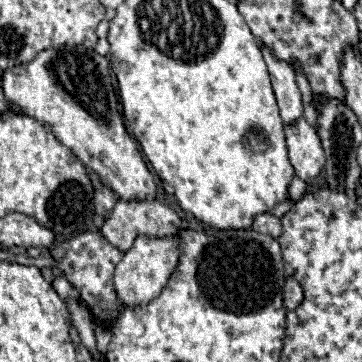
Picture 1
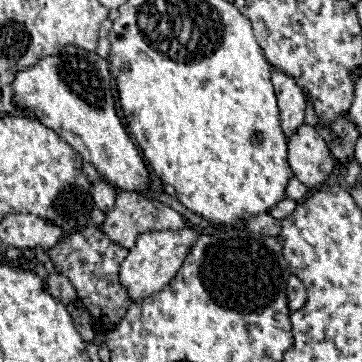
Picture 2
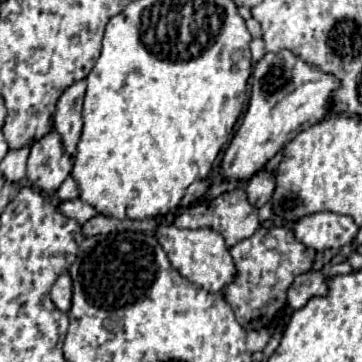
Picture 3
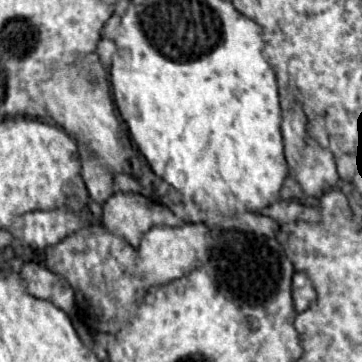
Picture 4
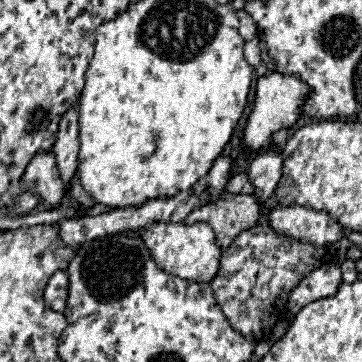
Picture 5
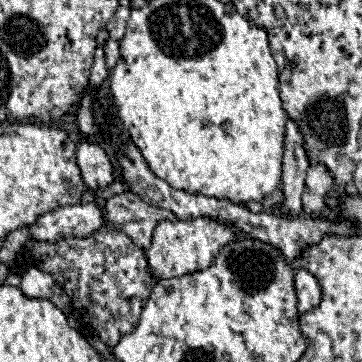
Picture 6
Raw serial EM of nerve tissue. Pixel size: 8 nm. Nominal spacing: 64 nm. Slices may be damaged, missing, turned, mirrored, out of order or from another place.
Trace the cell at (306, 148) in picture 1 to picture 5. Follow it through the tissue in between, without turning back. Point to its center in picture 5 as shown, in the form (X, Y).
(41, 175)

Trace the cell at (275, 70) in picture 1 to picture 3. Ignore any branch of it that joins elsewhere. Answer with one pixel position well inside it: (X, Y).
(66, 121)

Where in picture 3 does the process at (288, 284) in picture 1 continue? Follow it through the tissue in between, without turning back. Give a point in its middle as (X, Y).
(60, 294)

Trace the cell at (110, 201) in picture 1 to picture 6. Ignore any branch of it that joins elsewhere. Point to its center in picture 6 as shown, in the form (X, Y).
(97, 173)

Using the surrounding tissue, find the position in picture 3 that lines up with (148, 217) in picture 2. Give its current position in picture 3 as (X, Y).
(213, 217)

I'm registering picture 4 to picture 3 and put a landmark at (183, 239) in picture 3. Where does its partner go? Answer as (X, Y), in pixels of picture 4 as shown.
(178, 239)

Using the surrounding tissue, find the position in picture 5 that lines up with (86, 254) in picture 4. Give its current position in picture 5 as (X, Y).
(275, 254)

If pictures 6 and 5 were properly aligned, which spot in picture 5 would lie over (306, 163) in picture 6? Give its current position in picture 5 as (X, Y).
(55, 163)

